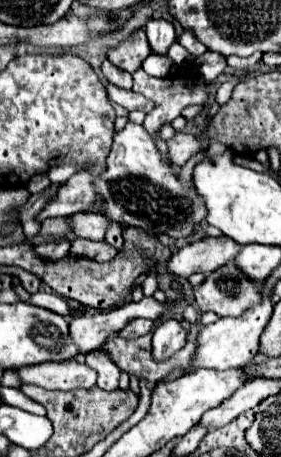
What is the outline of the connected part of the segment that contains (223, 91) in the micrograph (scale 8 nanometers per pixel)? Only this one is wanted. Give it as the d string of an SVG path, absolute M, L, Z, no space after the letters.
M232 77L232 79L228 79L226 83L222 83L220 87L218 87L218 93L216 93L216 101L220 103L220 105L224 105L228 99L230 99L230 93L232 93L232 89L238 85L238 77Z

